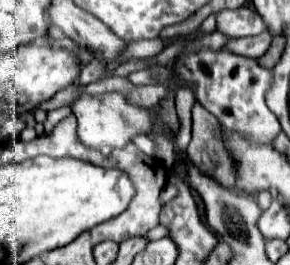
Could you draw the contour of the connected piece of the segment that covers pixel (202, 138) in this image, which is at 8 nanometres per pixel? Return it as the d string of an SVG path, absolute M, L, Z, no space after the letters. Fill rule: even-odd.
M198 103L192 107L192 141L186 155L200 173L224 187L232 187L232 163L228 163L224 147L216 143L216 137L212 137L212 127L216 127L216 123L216 117L200 109Z

